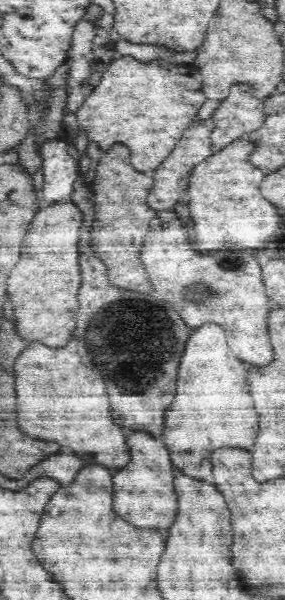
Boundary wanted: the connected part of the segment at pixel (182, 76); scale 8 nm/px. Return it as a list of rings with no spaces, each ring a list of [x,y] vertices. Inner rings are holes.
[[[124,55],[120,59],[116,59],[109,63],[107,70],[103,72],[103,75],[97,83],[97,85],[93,88],[90,95],[87,95],[87,99],[83,99],[80,102],[80,106],[76,113],[76,118],[79,123],[80,129],[84,130],[88,141],[94,141],[97,145],[103,150],[107,151],[107,147],[111,147],[111,143],[115,143],[115,141],[119,141],[119,139],[123,139],[123,143],[127,143],[129,147],[131,147],[131,163],[133,166],[137,167],[137,170],[141,171],[153,171],[162,161],[173,151],[173,147],[175,147],[175,143],[179,141],[179,137],[183,135],[183,131],[189,127],[189,123],[197,117],[197,111],[199,111],[199,107],[205,103],[207,99],[205,99],[205,92],[201,91],[201,87],[203,87],[203,75],[201,75],[201,71],[197,69],[197,67],[193,67],[193,65],[181,65],[181,63],[169,63],[169,61],[161,58],[151,59],[149,63],[143,63],[143,61],[138,60],[137,58],[131,55]],[[127,115],[133,115],[133,123],[131,121],[127,121]],[[115,123],[121,123],[121,125],[143,125],[143,127],[115,127]]]

